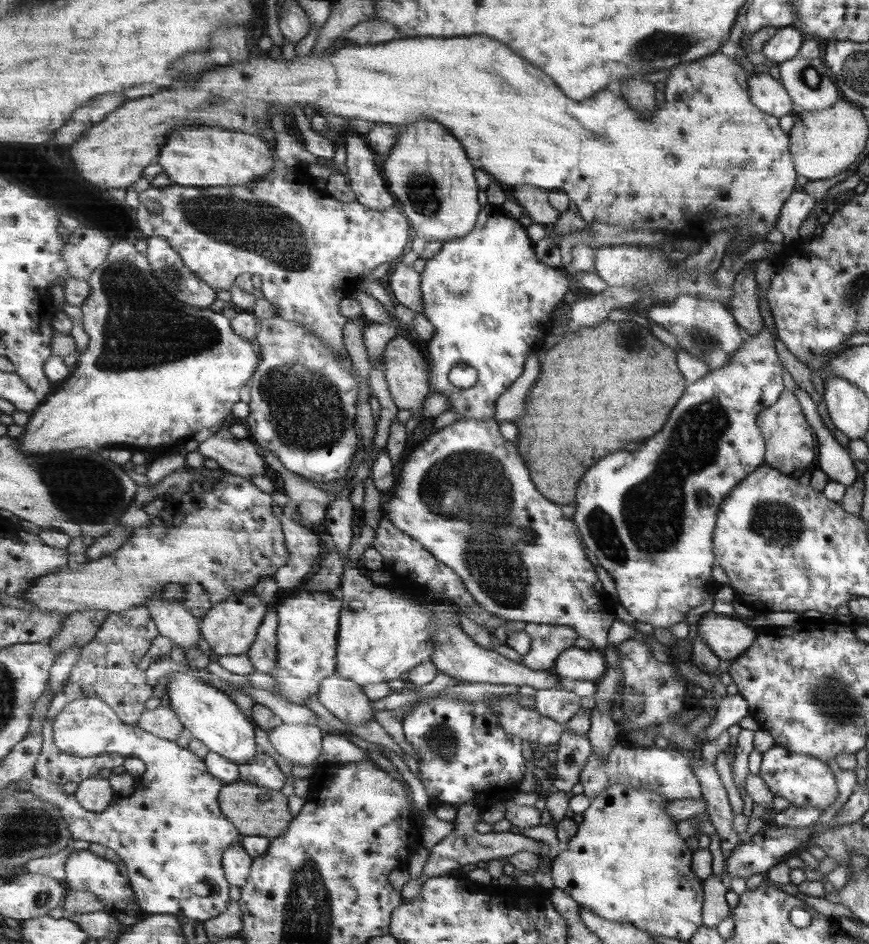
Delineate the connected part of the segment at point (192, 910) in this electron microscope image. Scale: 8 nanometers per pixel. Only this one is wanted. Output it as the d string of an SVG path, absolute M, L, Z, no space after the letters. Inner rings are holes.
M83 698L70 702L56 719L54 735L58 747L73 756L94 757L119 753L126 758L135 757L146 762L147 772L136 779L135 792L129 796L118 795L111 807L103 813L85 810L76 796L63 792L63 788L49 788L49 780L30 779L30 792L59 808L63 819L67 821L73 840L101 844L117 852L128 869L128 879L142 911L153 915L179 915L187 917L191 922L202 924L227 912L231 900L231 883L226 877L223 857L243 835L233 822L223 815L219 805L219 793L225 784L209 773L206 762L189 748L181 748L175 742L163 740L137 724L127 724L113 708L98 698ZM195 884L209 884L207 896L195 894Z

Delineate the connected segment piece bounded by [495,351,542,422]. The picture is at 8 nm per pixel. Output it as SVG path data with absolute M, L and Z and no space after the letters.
M533 352L529 355L529 361L525 365L525 371L521 378L513 383L497 401L496 416L495 419L499 422L513 422L517 420L519 416L525 414L525 396L527 396L527 390L533 388L535 384L535 378L539 376L539 368L541 368L540 352Z

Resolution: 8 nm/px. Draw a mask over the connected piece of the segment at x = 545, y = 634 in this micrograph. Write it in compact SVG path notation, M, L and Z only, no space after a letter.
M527 623L524 629L531 635L532 649L521 663L535 670L554 670L559 655L580 637L575 628L563 625Z

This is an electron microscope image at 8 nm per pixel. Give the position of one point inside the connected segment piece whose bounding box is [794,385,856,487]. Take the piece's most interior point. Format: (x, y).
(834, 461)

